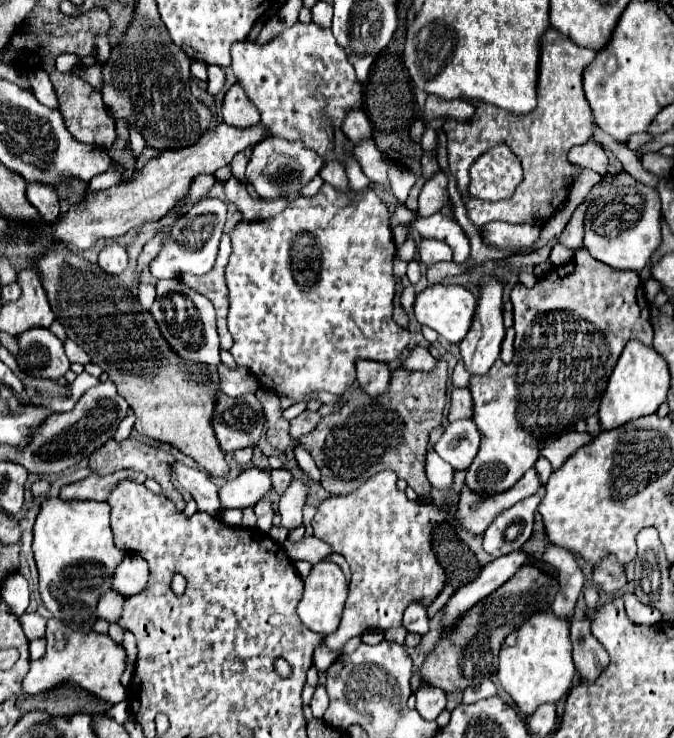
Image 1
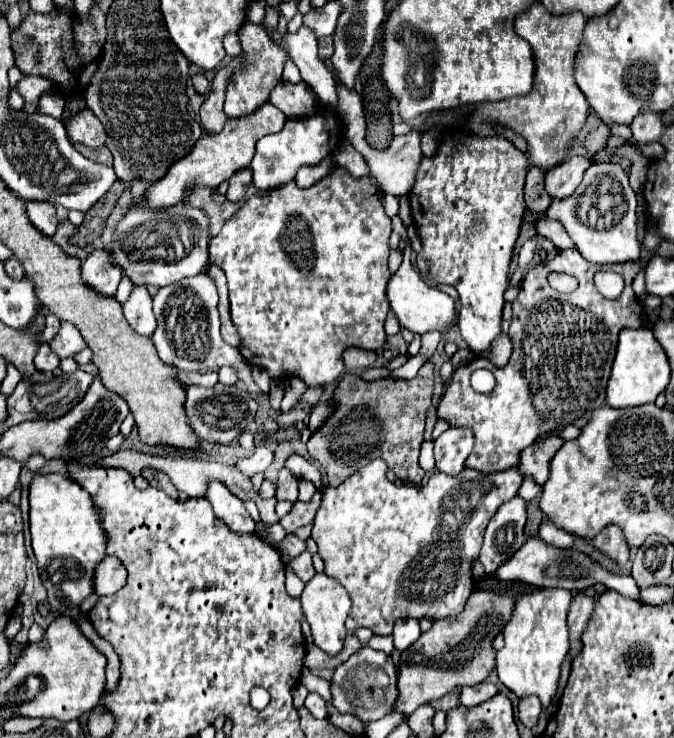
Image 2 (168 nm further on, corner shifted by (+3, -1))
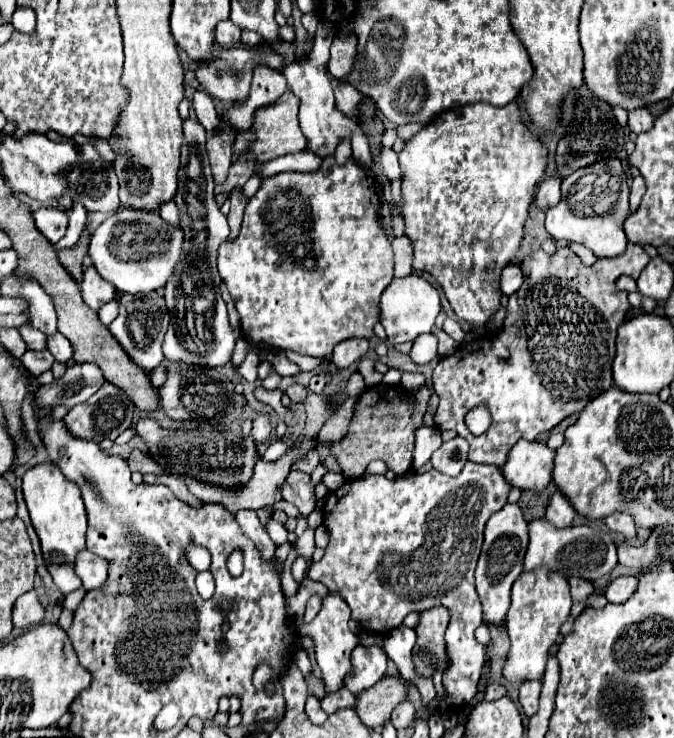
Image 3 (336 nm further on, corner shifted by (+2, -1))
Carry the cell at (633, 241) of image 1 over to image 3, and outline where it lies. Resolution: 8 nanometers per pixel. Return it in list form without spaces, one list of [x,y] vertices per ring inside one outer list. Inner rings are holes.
[[[618,158],[598,160],[590,166],[584,166],[564,180],[562,200],[546,212],[546,230],[554,240],[570,240],[584,244],[598,258],[614,258],[626,250],[624,234],[624,216],[628,212],[628,184],[626,172]]]

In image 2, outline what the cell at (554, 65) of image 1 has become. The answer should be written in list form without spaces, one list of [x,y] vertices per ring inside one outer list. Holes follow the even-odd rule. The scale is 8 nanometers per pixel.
[[[535,2],[527,12],[519,14],[515,20],[515,32],[531,44],[535,58],[535,82],[531,94],[499,102],[479,102],[473,106],[473,110],[467,112],[461,128],[479,138],[503,136],[499,126],[511,130],[515,136],[527,142],[527,164],[537,166],[541,172],[547,172],[565,160],[589,114],[587,100],[573,78],[573,62],[583,40],[583,30],[585,18],[581,14],[555,18],[541,8],[541,2]]]

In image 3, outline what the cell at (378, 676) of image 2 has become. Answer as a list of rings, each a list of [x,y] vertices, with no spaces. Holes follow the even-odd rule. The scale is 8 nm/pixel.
[[[358,646],[352,652],[352,664],[356,666],[356,674],[348,678],[348,690],[356,696],[364,688],[374,686],[378,680],[382,680],[386,672],[388,656],[384,654],[382,646]]]

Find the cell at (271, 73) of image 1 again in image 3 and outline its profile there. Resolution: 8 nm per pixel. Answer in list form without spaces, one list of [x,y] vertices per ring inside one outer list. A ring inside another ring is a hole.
[[[232,20],[218,22],[214,28],[214,34],[216,34],[216,42],[224,48],[232,48],[240,44],[240,28]]]

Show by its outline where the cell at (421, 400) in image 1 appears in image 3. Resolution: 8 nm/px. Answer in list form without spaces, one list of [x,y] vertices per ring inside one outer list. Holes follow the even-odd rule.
[[[372,386],[366,388],[356,404],[356,414],[350,424],[348,434],[332,444],[332,454],[342,466],[344,478],[360,478],[372,460],[382,460],[396,476],[404,476],[412,470],[412,450],[414,432],[422,424],[426,412],[430,390],[422,386],[414,392],[414,402],[400,398],[394,386]]]

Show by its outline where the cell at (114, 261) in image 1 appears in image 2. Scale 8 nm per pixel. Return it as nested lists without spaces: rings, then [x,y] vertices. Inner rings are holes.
[[[103,248],[93,250],[81,266],[81,276],[87,286],[105,296],[115,296],[115,290],[121,282],[123,270],[117,264],[111,264],[111,254]]]

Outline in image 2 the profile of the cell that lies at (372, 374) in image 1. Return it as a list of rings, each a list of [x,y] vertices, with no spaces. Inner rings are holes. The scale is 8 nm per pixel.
[[[351,348],[351,350],[345,350],[345,366],[349,372],[361,372],[361,370],[367,370],[375,364],[377,356],[375,352],[369,352],[369,350],[359,350],[359,348]]]

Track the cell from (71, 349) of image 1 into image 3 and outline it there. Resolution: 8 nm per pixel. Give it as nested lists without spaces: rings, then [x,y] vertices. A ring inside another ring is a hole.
[[[30,324],[20,326],[20,328],[18,328],[18,332],[20,332],[20,336],[24,338],[24,342],[26,342],[26,346],[28,346],[28,348],[32,348],[32,350],[44,350],[46,334],[42,334],[40,330],[32,328]]]

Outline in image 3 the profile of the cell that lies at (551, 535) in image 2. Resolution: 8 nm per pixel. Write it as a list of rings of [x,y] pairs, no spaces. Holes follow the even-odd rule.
[[[556,488],[552,498],[550,498],[550,504],[546,508],[546,518],[554,524],[554,526],[570,526],[572,520],[576,516],[576,510],[574,506],[570,504],[570,500]]]

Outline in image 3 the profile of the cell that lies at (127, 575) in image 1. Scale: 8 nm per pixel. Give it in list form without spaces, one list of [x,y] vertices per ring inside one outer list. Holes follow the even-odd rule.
[[[82,550],[78,556],[76,556],[76,562],[74,562],[74,572],[80,576],[82,580],[82,586],[86,590],[92,590],[96,586],[100,586],[104,580],[106,580],[106,574],[108,574],[108,566],[106,562],[88,552],[88,550]]]

